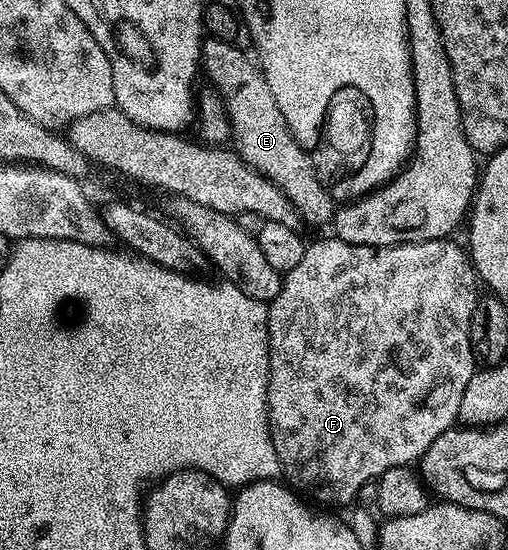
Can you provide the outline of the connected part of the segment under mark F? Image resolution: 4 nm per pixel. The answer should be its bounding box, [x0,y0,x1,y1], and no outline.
[268,235,478,507]

